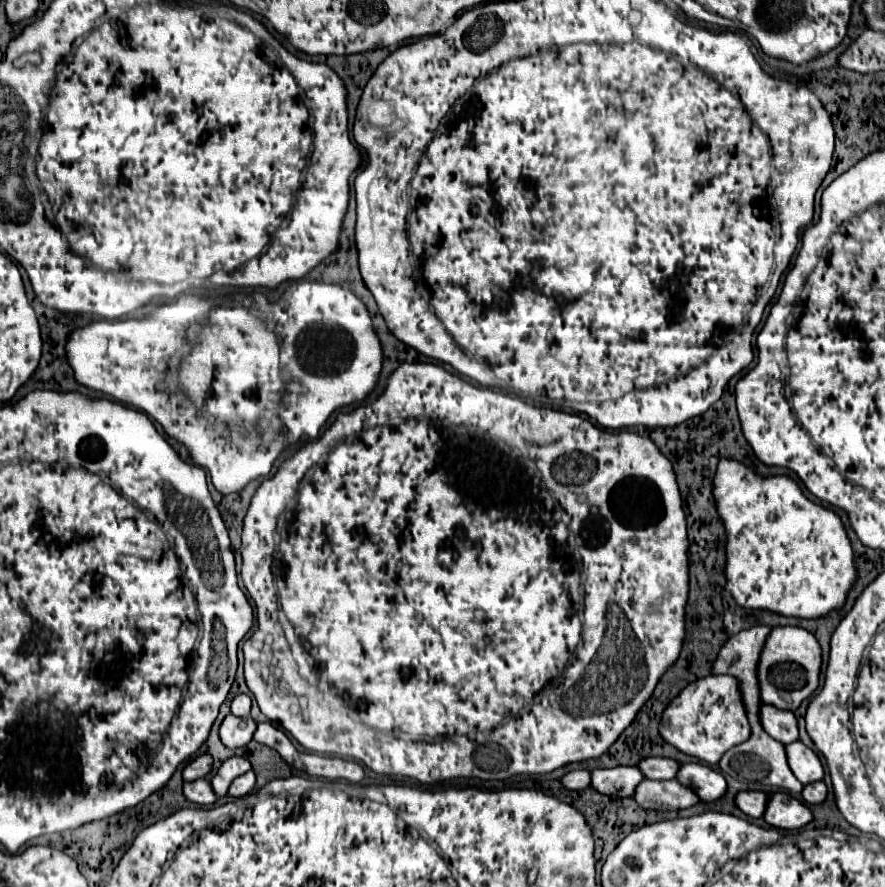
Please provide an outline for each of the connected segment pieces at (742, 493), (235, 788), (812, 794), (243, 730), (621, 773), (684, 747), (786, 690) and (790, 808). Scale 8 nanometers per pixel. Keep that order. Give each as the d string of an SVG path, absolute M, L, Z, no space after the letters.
M721 460L713 480L719 516L727 530L727 584L739 606L773 610L783 616L819 618L833 608L843 608L851 584L857 580L851 542L839 516L815 506L789 476L761 478L735 460Z
M249 770L249 772L237 776L237 780L233 780L227 796L229 798L241 798L241 796L249 794L253 790L253 786L255 786L255 774L253 774L253 770Z
M813 782L813 784L807 784L801 792L803 800L809 802L809 804L821 804L825 798L827 798L827 786L825 782Z
M227 714L225 720L221 722L219 728L219 738L227 748L241 748L247 746L253 740L253 732L255 732L257 722L251 716L233 716Z
M617 766L617 768L593 770L591 786L601 794L623 798L633 796L641 780L645 780L645 776L641 776L637 766Z
M707 676L691 682L663 712L659 732L665 742L679 748L683 754L715 766L723 752L745 742L751 736L751 726L741 704L741 688L733 676Z
M777 626L771 630L765 650L761 652L757 676L761 686L761 700L775 708L797 710L805 698L809 698L819 686L821 670L821 646L817 638L799 626Z
M775 792L765 810L765 822L781 830L797 830L813 820L811 810L797 798L785 792Z

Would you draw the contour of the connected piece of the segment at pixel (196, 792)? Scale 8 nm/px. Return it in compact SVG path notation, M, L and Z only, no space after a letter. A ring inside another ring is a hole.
M205 778L193 780L193 782L185 782L183 784L183 794L185 794L187 800L191 800L191 802L195 802L199 806L211 806L217 800L211 784Z

